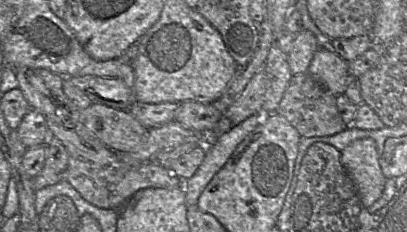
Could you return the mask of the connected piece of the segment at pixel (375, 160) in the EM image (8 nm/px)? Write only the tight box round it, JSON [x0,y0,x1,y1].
[341,139,387,208]

